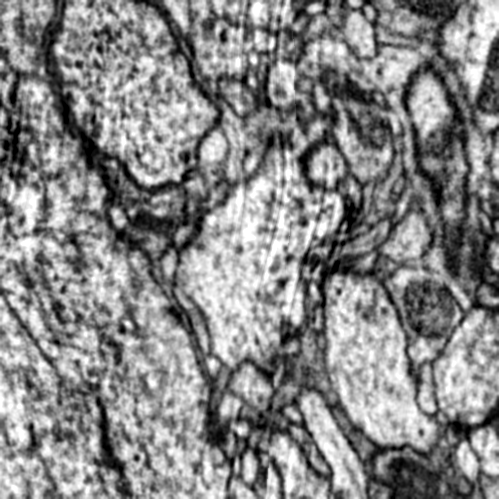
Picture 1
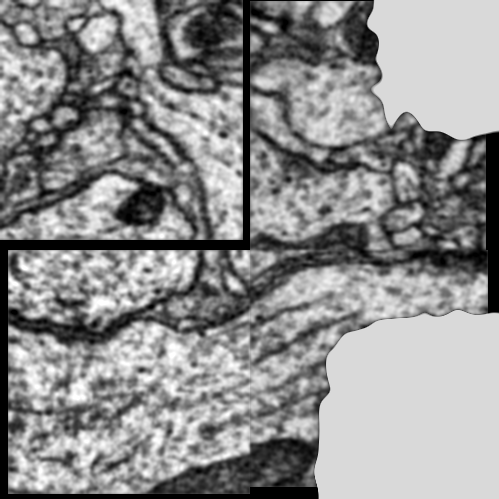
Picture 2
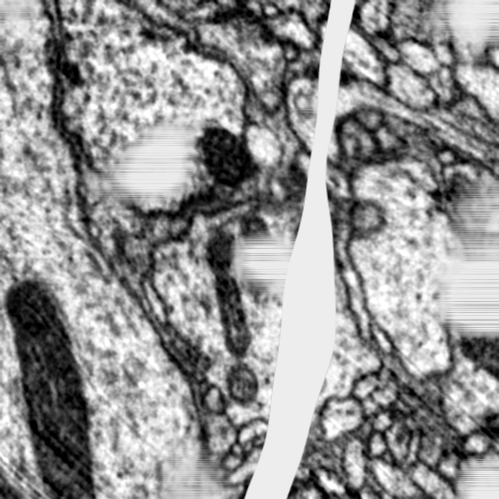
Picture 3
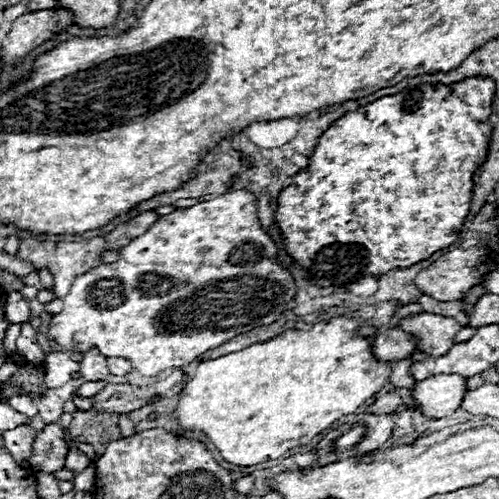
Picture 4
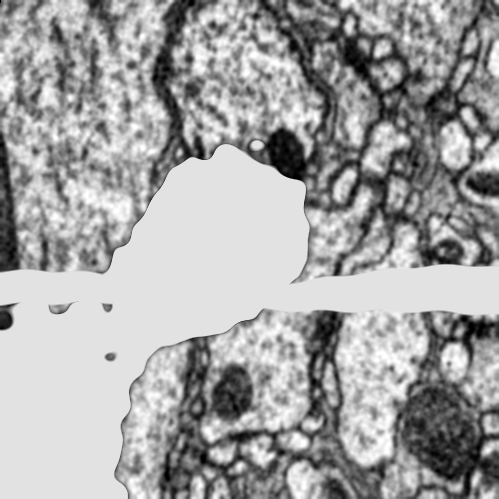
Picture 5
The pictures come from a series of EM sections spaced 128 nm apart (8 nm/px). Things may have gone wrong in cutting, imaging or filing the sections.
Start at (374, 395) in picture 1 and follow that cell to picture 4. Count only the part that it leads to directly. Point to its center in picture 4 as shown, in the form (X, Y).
(253, 406)

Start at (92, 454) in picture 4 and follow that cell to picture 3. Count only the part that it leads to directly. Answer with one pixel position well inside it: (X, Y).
(478, 443)

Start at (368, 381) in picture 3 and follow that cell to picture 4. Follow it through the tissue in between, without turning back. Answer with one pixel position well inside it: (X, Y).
(121, 367)

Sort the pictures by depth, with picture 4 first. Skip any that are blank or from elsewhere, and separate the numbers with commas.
4, 3, 5, 2, 1

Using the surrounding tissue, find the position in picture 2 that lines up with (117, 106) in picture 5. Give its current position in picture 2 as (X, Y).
(125, 376)

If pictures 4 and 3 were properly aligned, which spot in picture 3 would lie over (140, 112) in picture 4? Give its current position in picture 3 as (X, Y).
(71, 351)

